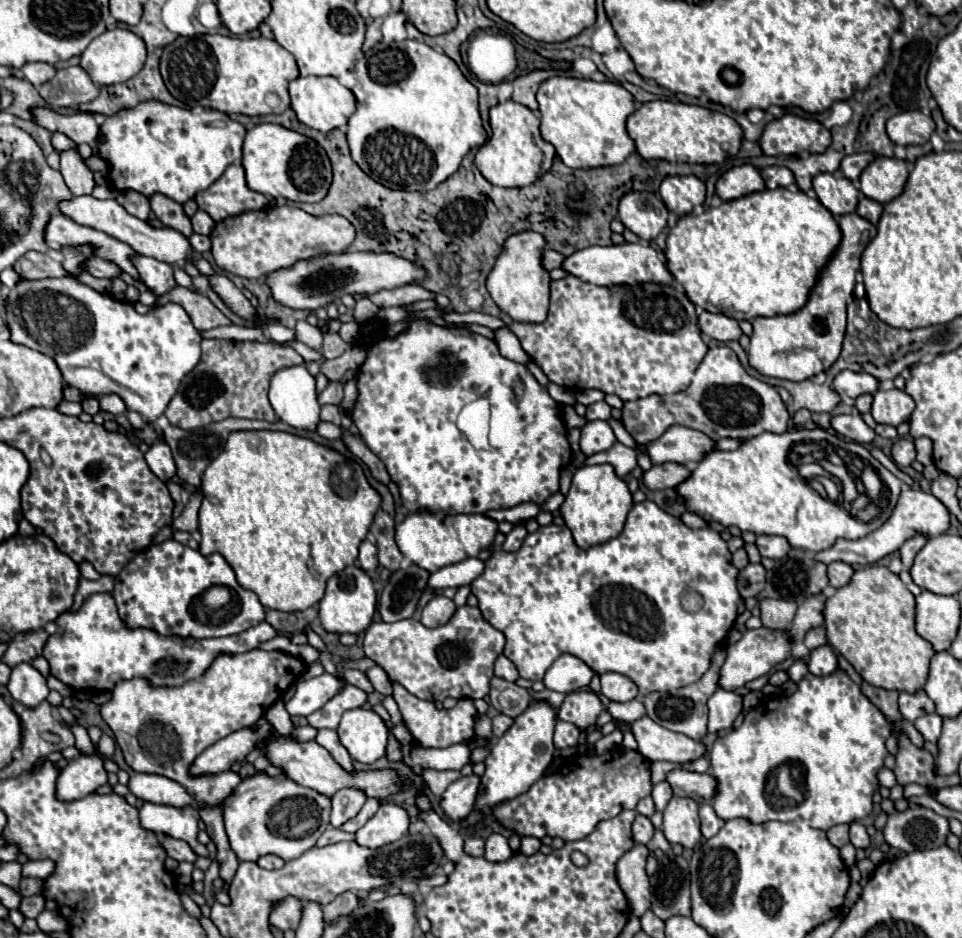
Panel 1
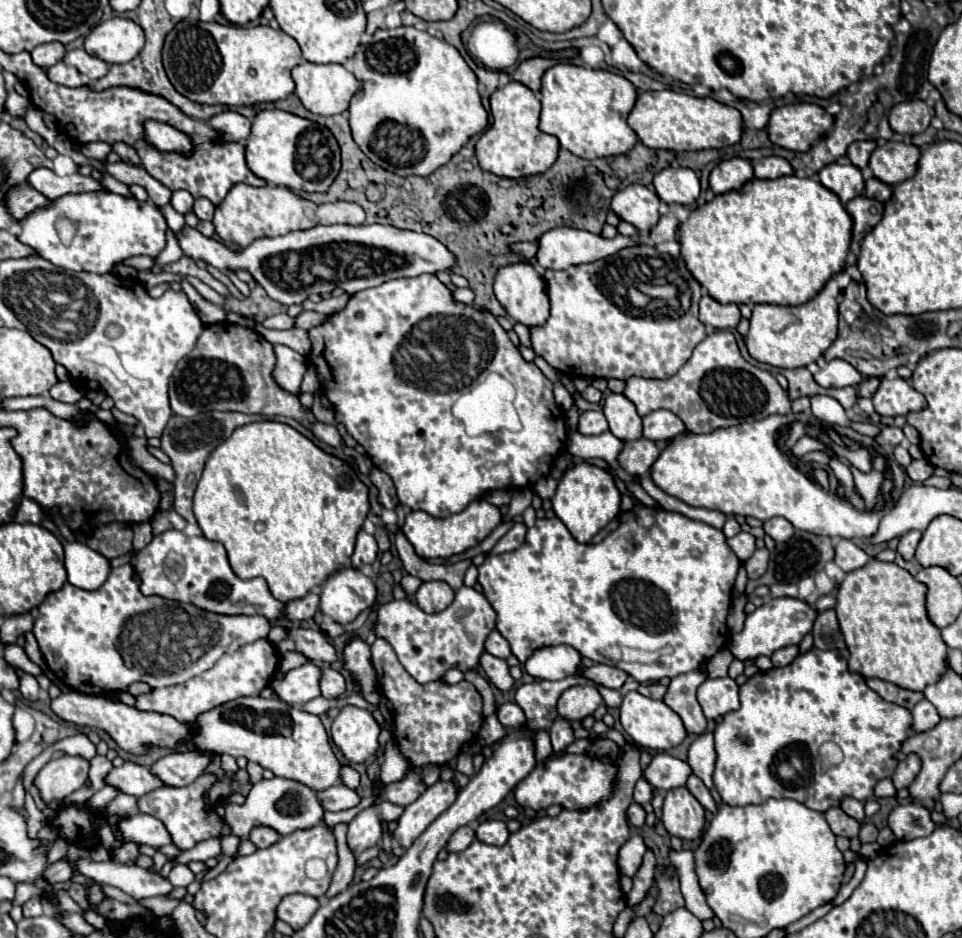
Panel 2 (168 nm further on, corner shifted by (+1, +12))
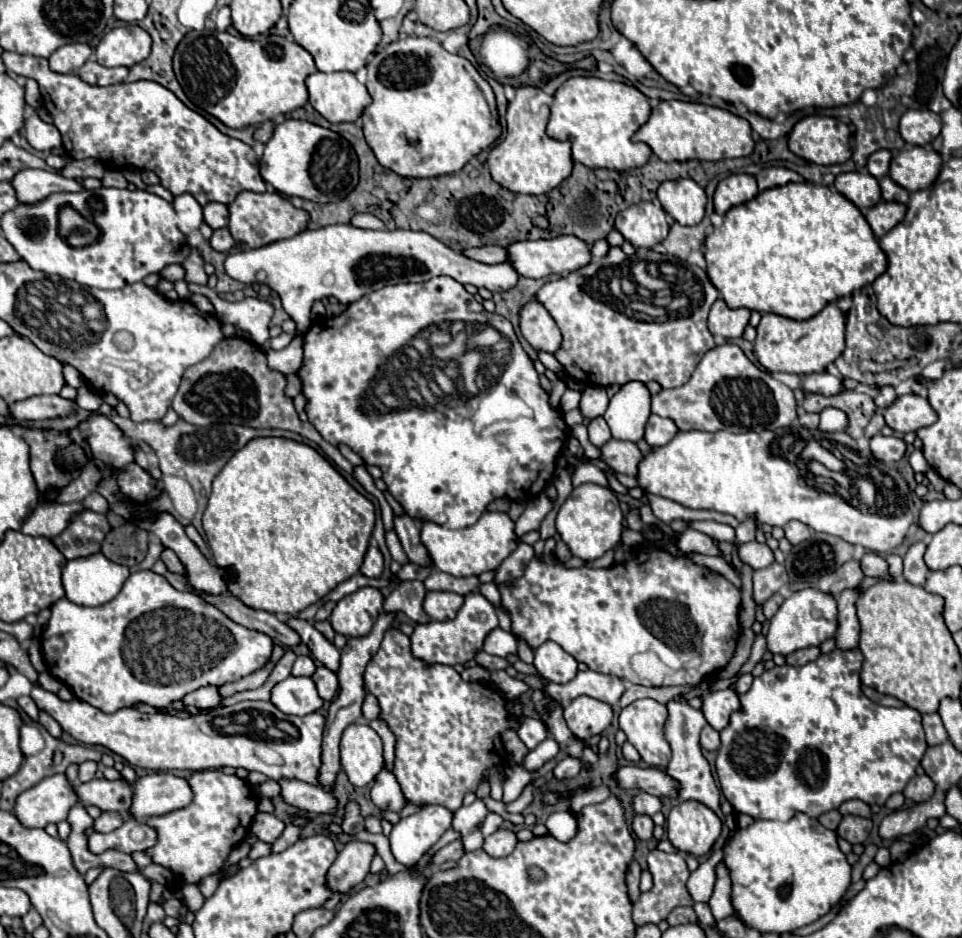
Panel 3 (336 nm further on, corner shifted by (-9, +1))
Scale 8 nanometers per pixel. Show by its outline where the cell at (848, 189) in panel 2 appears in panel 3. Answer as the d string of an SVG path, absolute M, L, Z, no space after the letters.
M843 173L835 177L835 189L859 209L869 209L881 201L879 183L869 173Z

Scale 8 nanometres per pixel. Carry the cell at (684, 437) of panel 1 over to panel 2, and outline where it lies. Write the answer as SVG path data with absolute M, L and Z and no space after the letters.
M669 410L649 412L643 418L643 436L647 440L669 440L685 430L685 424L679 416Z

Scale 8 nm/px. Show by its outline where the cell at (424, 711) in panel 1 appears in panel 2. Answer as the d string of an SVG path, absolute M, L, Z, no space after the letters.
M381 638L371 644L371 660L375 670L381 666L377 670L379 692L393 704L393 738L401 756L409 762L403 780L385 786L385 800L407 806L427 790L425 782L421 780L423 766L443 766L455 758L465 744L477 742L477 734L483 724L481 694L467 680L461 680L459 684L447 684L443 680L435 680L433 684L417 684L417 680L413 680L413 676L409 676L409 672L405 672L397 660L391 644Z

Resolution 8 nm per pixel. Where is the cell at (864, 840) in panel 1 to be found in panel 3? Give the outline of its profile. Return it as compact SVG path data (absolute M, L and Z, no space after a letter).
M857 799L843 803L843 805L839 807L839 813L841 813L841 815L859 815L859 817L871 819L871 809L869 809L869 805L863 803L863 801L857 801Z

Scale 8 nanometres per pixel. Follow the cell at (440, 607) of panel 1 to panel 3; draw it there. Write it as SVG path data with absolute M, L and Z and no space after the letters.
M429 591L423 609L433 621L447 621L447 619L455 619L461 605L463 605L463 597L457 593Z

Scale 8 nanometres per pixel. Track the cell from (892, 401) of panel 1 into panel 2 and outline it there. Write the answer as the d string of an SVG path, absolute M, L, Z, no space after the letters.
M883 378L881 386L873 394L873 406L875 412L881 416L905 416L909 412L919 412L927 408L923 394L919 394L903 378Z

